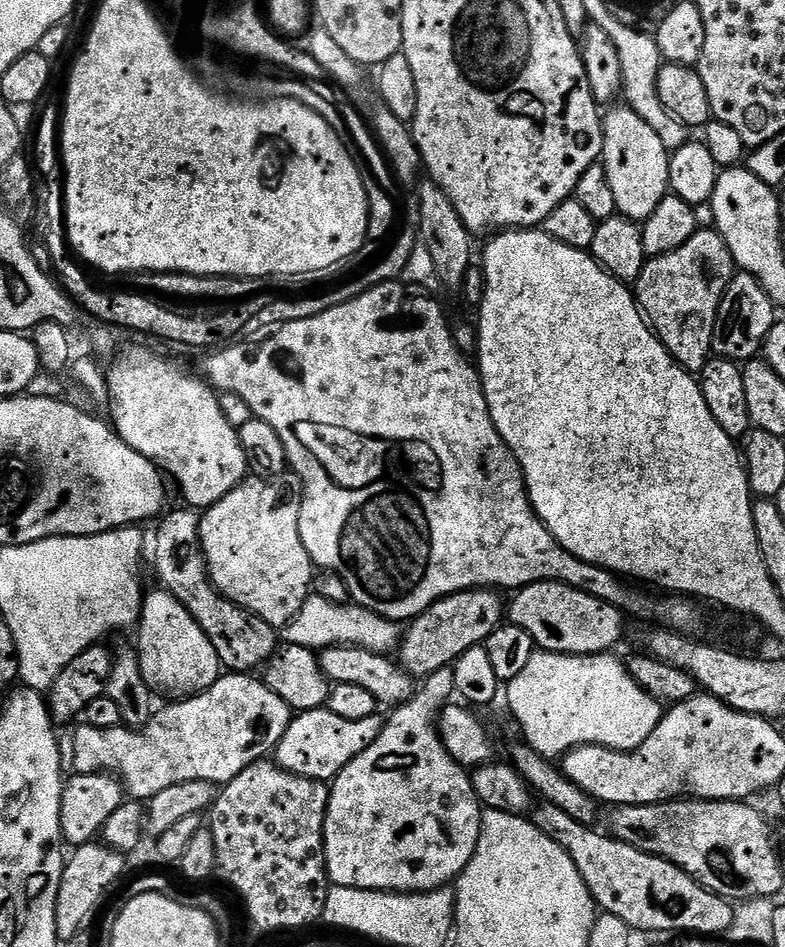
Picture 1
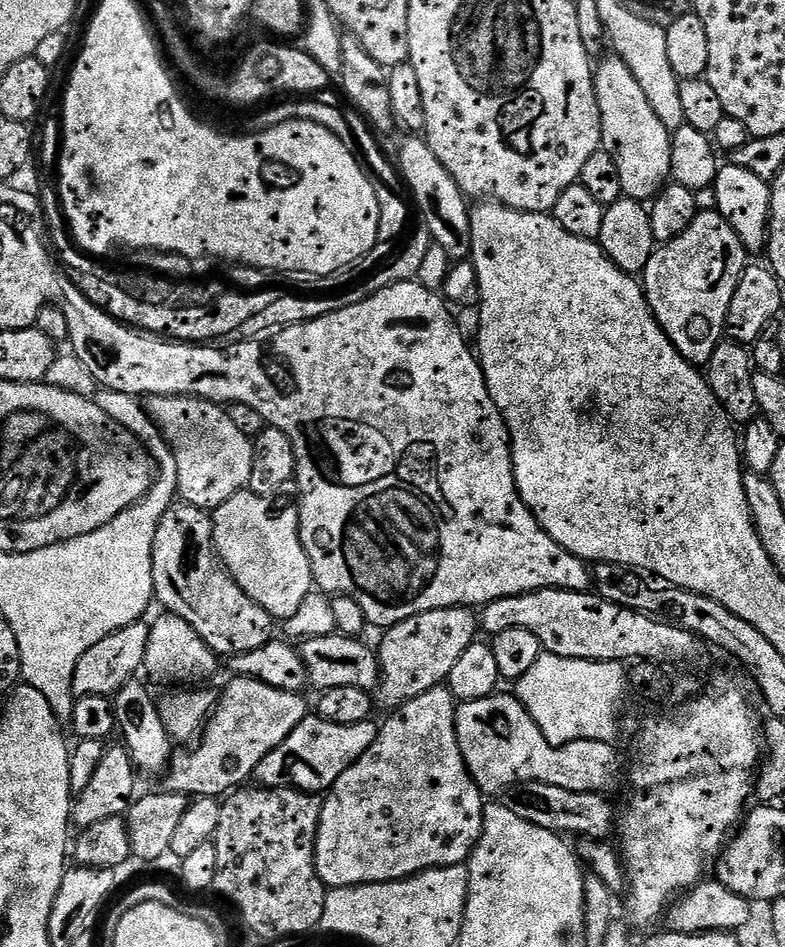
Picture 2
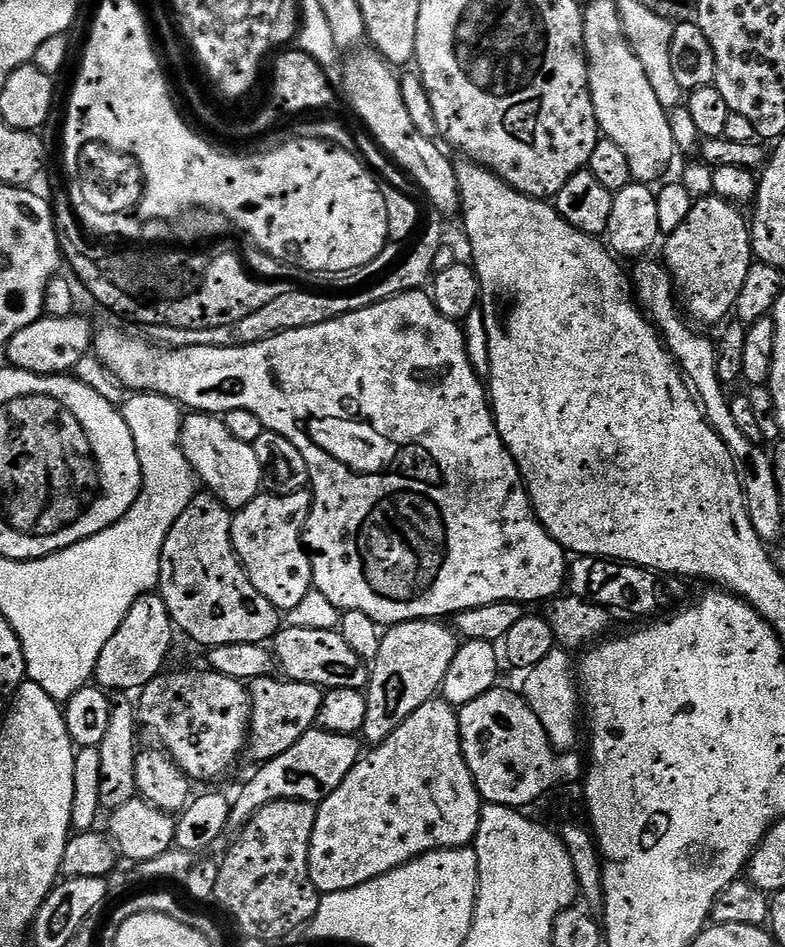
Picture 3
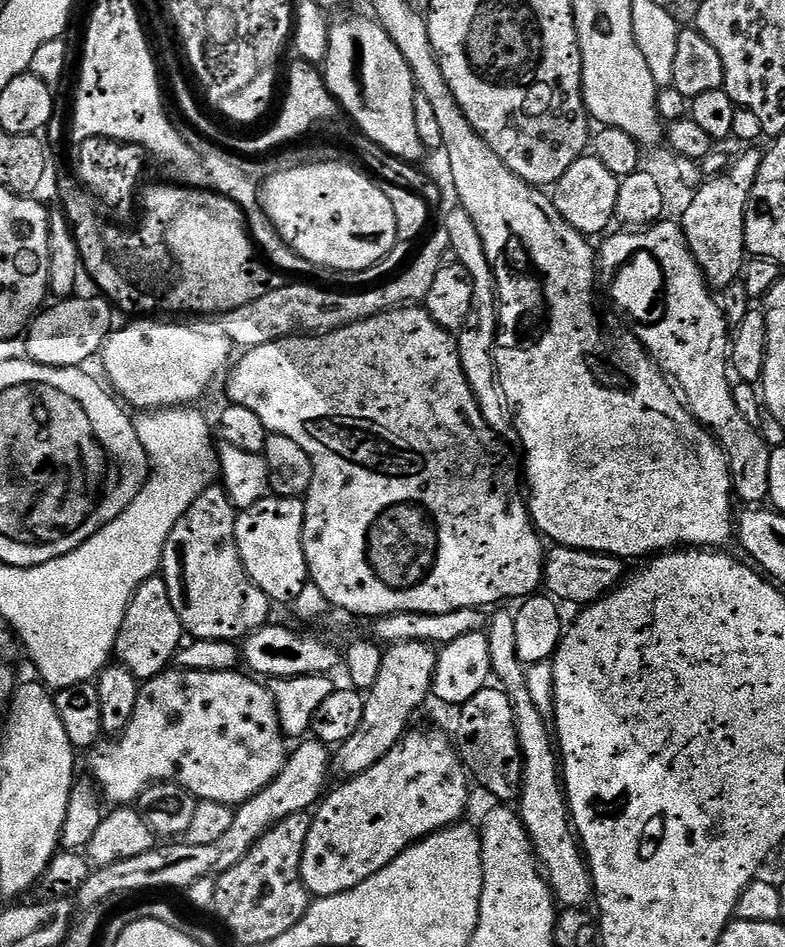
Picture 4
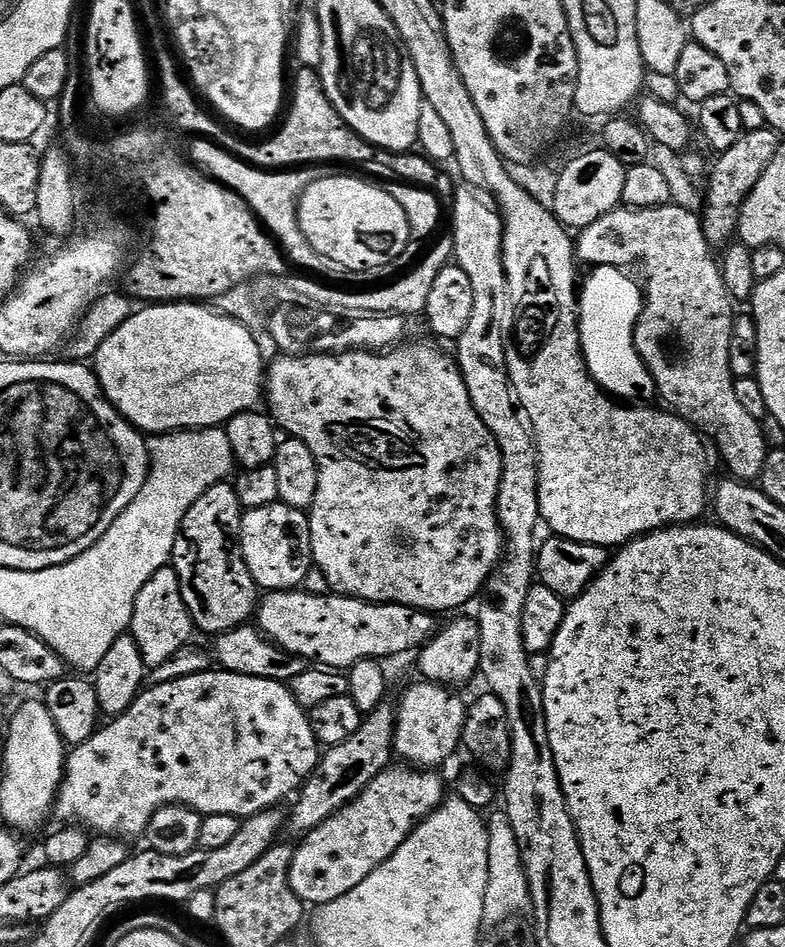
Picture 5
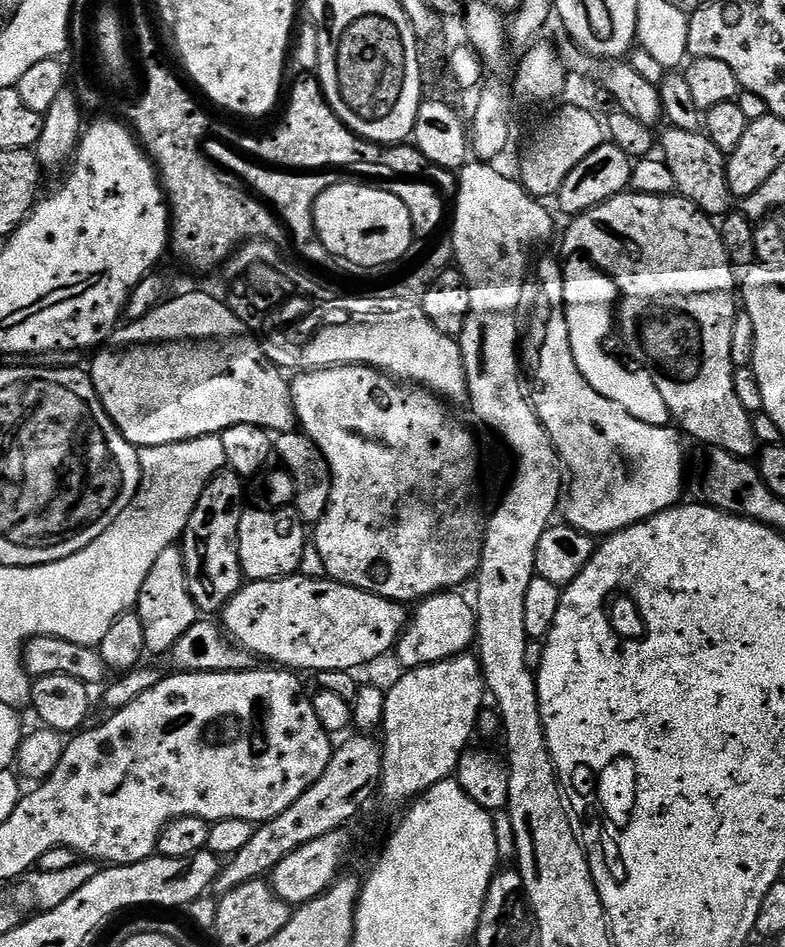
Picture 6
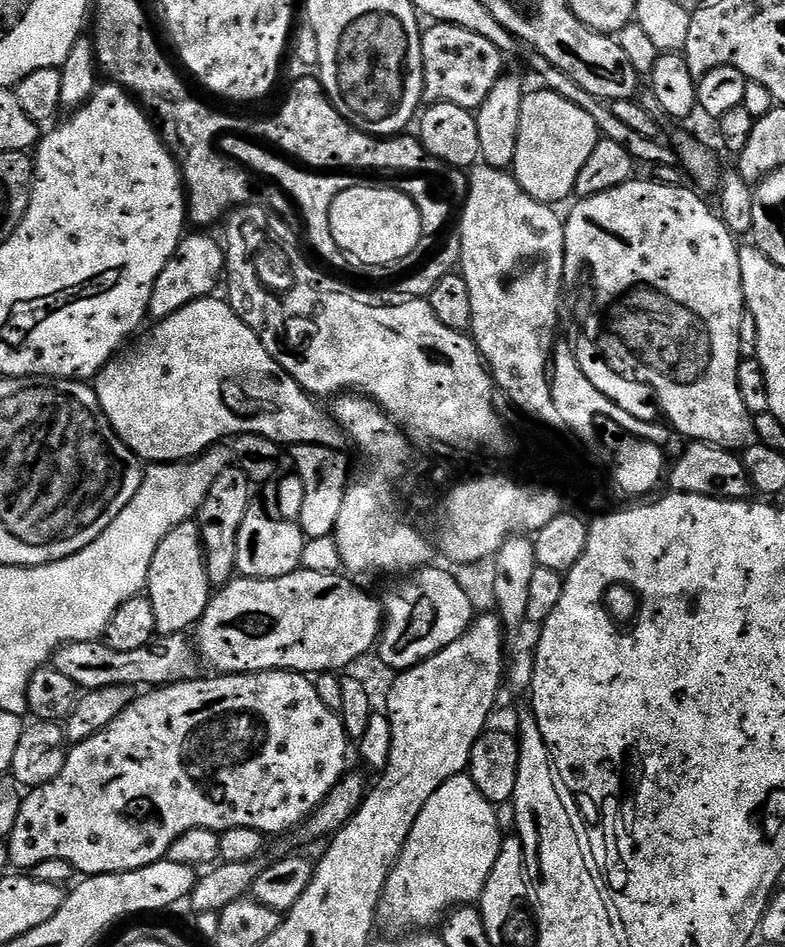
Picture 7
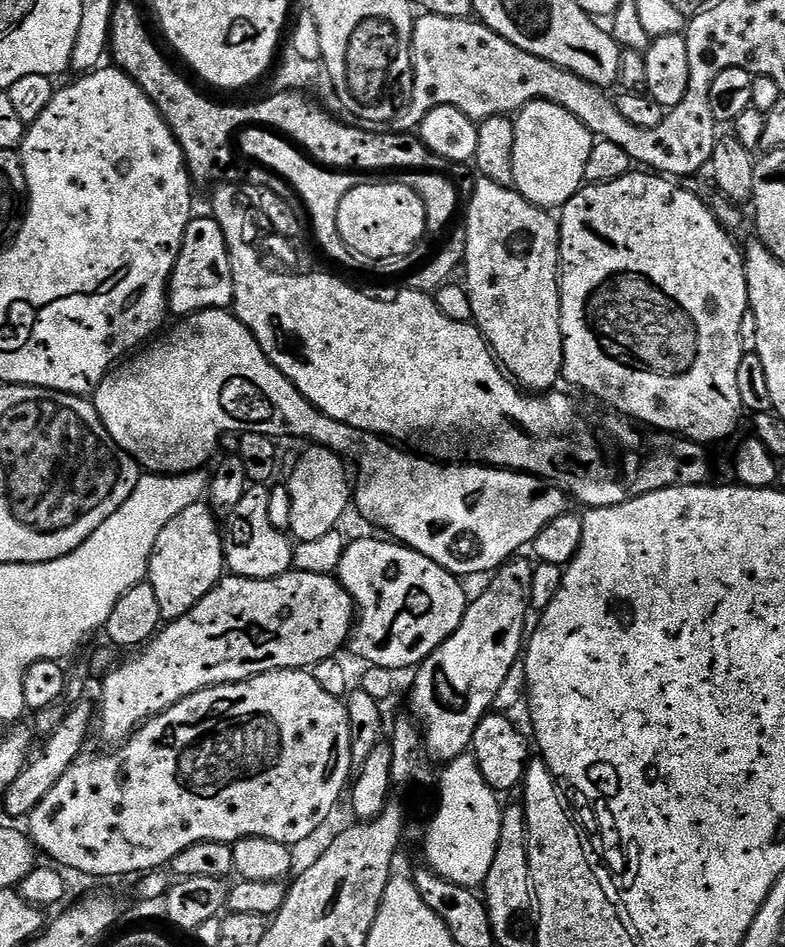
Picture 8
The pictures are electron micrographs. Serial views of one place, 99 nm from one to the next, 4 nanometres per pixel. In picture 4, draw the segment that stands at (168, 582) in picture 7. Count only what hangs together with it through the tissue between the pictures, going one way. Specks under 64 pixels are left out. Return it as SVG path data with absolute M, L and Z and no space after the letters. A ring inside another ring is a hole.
M157 574L145 580L132 595L126 618L122 618L122 626L118 630L114 656L137 680L153 680L175 661L185 640L186 633L178 618L178 610L174 610L174 602L170 602L170 590L166 590L163 575Z

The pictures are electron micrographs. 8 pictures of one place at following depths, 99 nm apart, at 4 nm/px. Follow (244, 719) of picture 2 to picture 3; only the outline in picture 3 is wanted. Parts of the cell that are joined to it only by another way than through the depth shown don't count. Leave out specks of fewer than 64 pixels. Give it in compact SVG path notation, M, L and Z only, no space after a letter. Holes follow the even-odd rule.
M263 676L247 685L252 714L246 737L246 752L256 762L272 760L278 754L286 754L302 734L316 724L318 706L322 706L324 692L317 684L303 684L287 678Z

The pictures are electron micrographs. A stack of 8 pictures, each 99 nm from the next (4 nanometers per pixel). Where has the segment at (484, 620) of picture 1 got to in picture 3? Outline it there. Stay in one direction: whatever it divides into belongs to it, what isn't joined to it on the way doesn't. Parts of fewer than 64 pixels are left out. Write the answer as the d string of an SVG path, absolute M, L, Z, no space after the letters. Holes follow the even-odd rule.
M436 618L407 620L401 624L391 625L381 635L378 658L370 661L368 670L368 687L366 689L368 701L366 702L366 722L362 736L365 741L369 740L369 745L375 746L386 738L390 738L390 734L394 734L396 727L406 718L410 718L410 714L414 714L414 710L418 710L418 706L433 699L441 691L444 675L458 647L458 637L455 631L449 625L447 628L444 624L447 623Z

